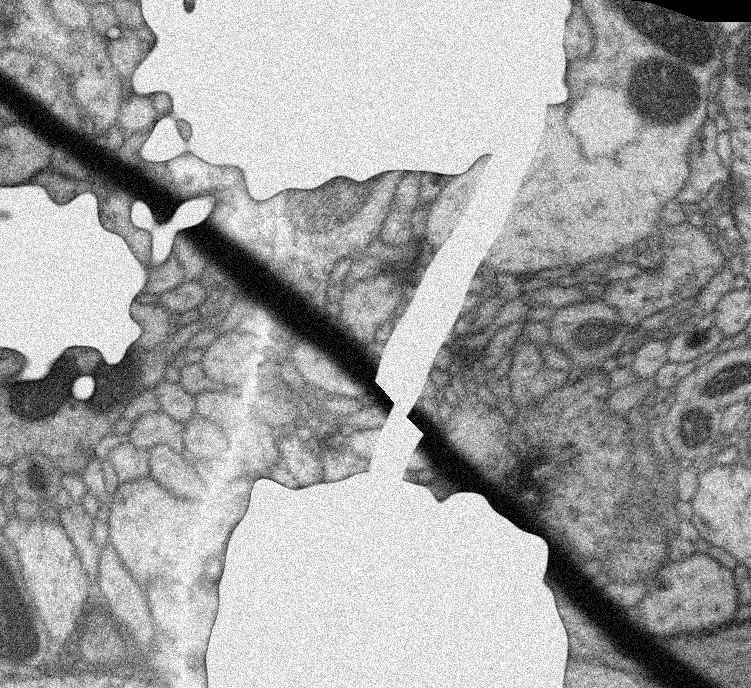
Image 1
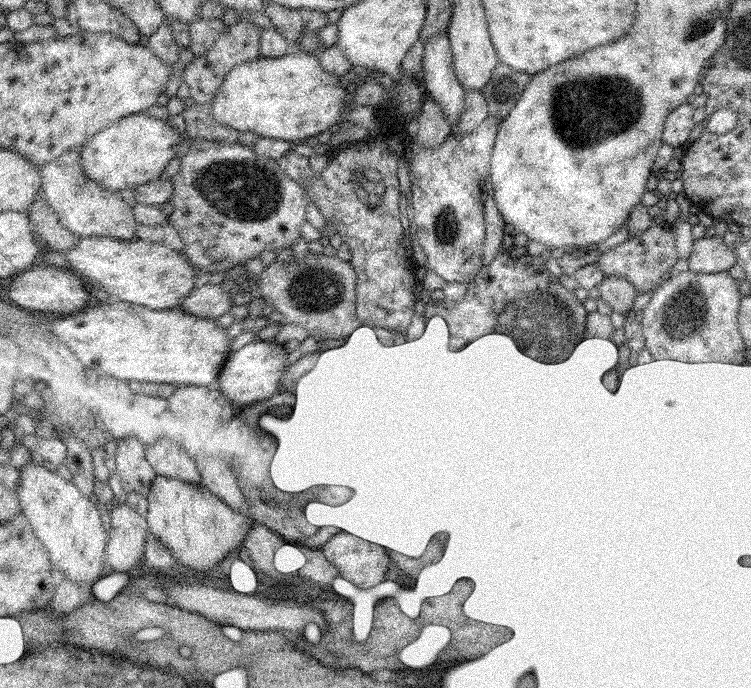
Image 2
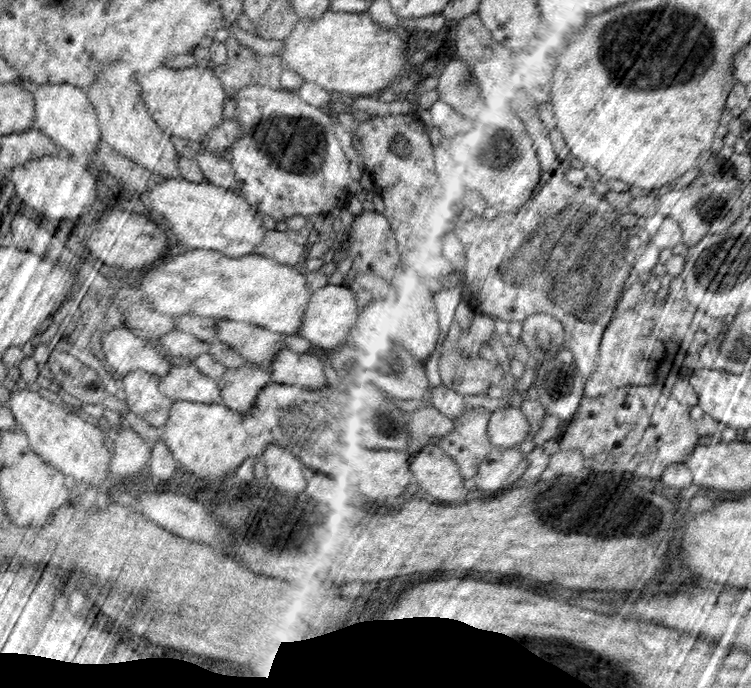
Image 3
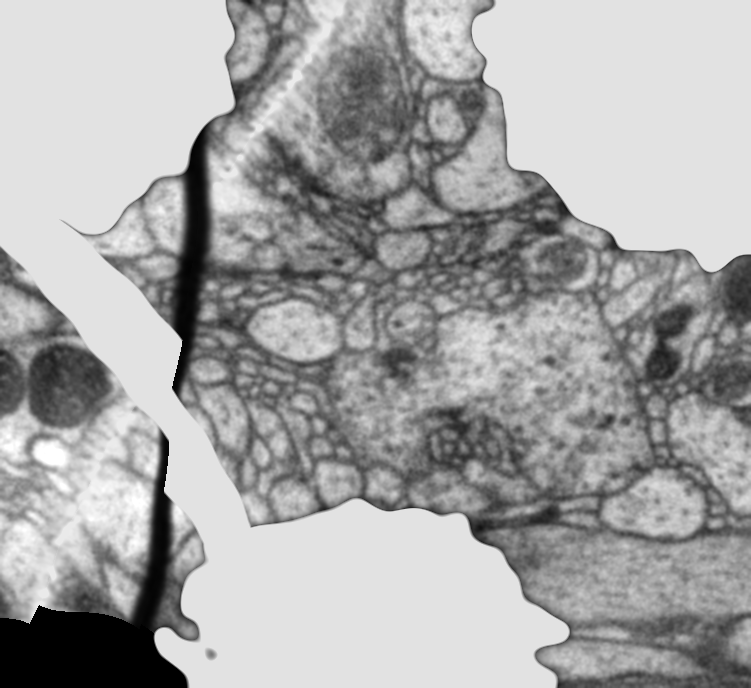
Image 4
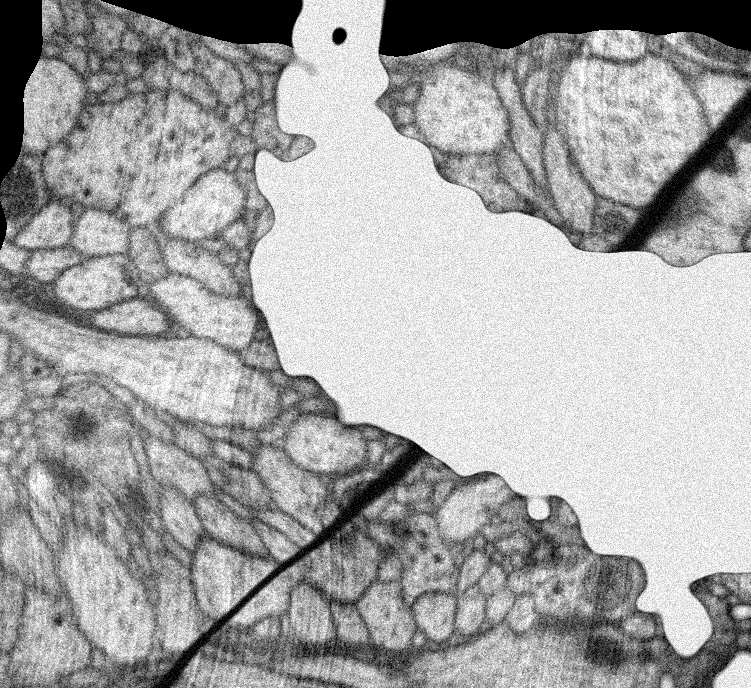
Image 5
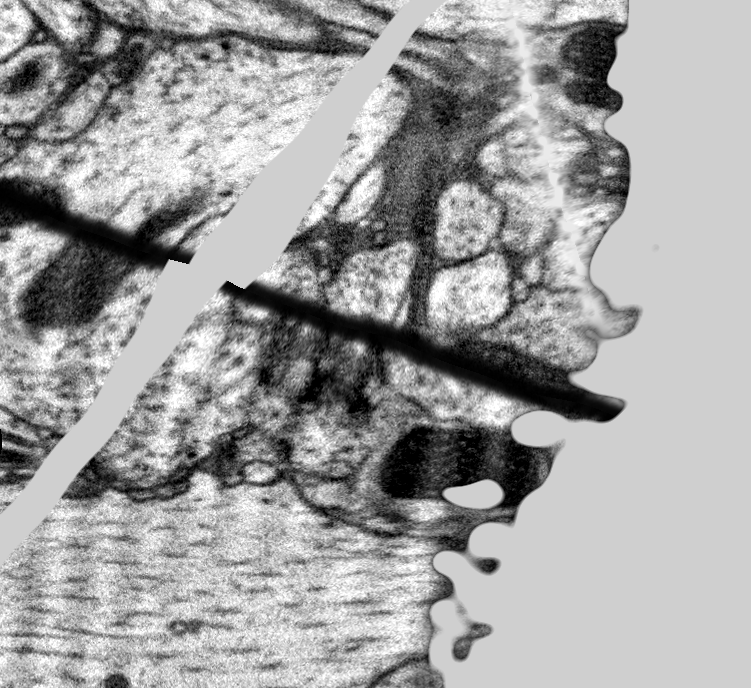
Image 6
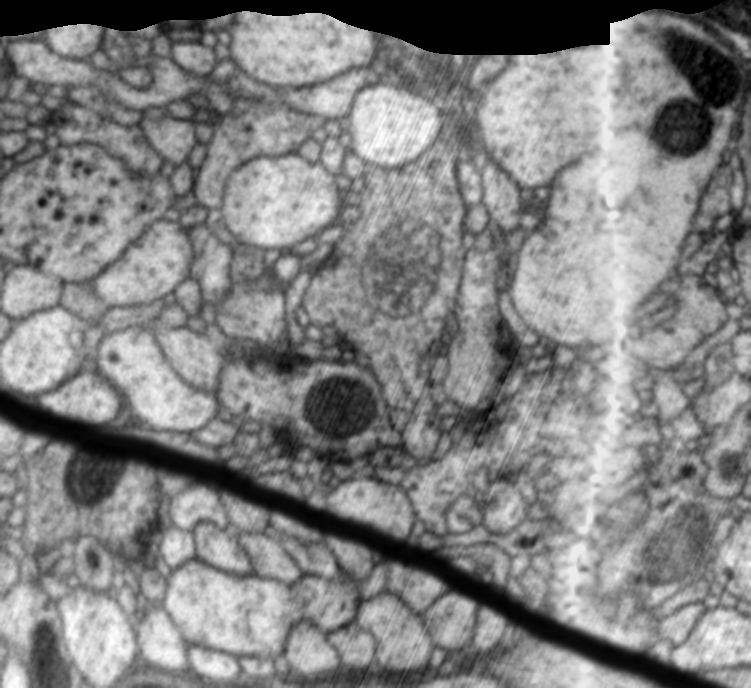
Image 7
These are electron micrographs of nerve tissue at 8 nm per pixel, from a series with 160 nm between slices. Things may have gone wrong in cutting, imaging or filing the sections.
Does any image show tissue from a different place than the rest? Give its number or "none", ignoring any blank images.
6

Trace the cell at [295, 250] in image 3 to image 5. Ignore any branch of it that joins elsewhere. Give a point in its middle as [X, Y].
[265, 357]

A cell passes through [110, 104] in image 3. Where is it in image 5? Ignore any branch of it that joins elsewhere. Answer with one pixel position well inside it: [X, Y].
[183, 258]

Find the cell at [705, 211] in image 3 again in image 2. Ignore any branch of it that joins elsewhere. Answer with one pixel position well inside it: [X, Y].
[647, 258]

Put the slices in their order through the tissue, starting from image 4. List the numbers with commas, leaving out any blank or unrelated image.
4, 1, 7, 5, 2, 3

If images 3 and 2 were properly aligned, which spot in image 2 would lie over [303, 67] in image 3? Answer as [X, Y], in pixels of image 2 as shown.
[262, 112]

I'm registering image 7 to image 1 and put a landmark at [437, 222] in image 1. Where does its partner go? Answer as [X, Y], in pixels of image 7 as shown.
[512, 310]

